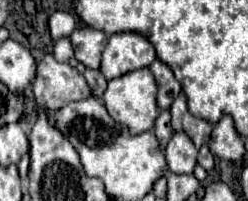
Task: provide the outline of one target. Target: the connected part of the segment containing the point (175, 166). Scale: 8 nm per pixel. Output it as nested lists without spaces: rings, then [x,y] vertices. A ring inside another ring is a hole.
[[[175,131],[165,147],[167,167],[171,173],[193,173],[197,165],[197,149],[185,131]]]

